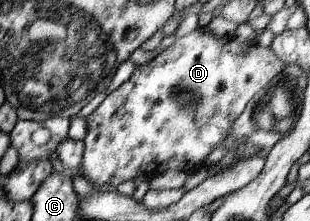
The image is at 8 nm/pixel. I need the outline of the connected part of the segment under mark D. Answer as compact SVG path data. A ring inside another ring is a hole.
M197 28L185 35L185 37L177 37L175 42L167 47L161 54L153 58L146 64L136 67L128 81L125 81L118 89L109 93L104 101L86 117L87 135L84 138L86 153L82 159L83 175L93 185L112 185L116 188L118 185L126 181L134 180L135 177L141 175L150 176L153 178L156 175L161 175L164 171L183 171L186 174L195 173L203 166L203 161L207 159L207 155L213 149L223 146L223 141L227 139L229 127L231 123L243 113L245 106L257 91L263 91L279 73L283 72L286 64L275 55L271 47L263 47L262 44L255 42L244 42L240 37L225 36L215 37L207 28Z

